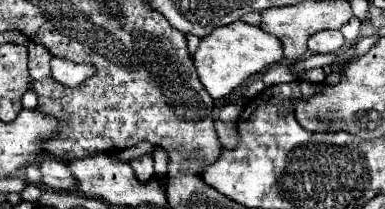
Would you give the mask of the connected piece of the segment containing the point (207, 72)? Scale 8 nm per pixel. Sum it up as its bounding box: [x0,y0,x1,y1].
[192,22,282,100]

